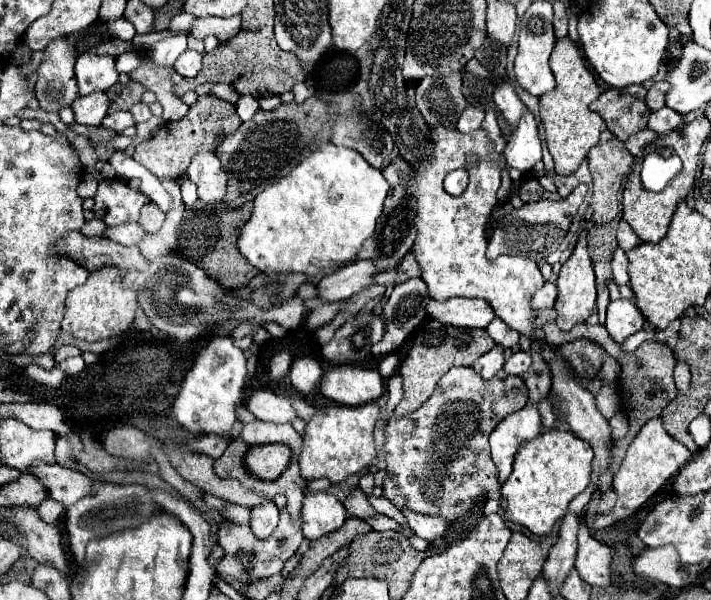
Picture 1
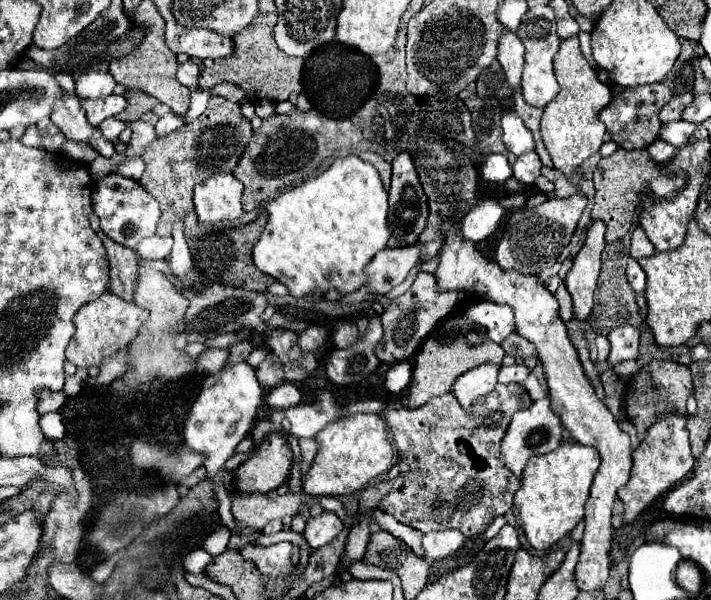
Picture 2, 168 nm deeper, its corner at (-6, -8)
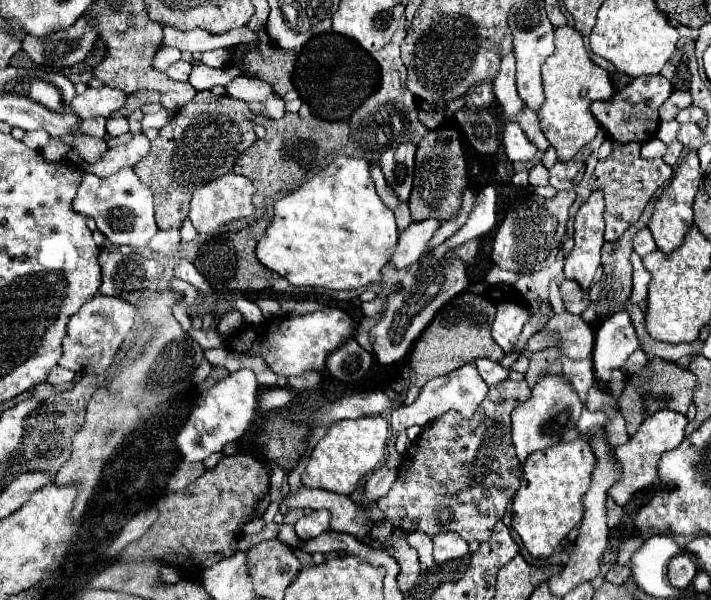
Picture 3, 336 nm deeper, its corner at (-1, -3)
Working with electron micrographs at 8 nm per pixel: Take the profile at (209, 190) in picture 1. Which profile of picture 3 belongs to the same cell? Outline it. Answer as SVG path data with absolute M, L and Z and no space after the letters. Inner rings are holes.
M225 174L201 188L197 188L193 192L193 198L191 198L191 210L189 210L189 220L193 222L195 230L199 234L207 234L219 226L225 226L233 220L239 220L239 218L247 218L253 214L255 206L251 202L255 194L255 186L249 178L245 176L237 176L237 174Z

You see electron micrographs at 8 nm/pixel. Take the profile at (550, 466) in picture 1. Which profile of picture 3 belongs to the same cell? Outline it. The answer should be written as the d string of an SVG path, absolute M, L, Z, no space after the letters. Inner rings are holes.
M579 438L575 442L559 442L547 450L539 450L523 462L523 476L521 486L513 498L513 530L521 536L525 548L535 558L549 558L555 546L571 532L571 528L579 526L583 520L583 494L589 490L591 474L595 470L595 454L589 446L589 440Z

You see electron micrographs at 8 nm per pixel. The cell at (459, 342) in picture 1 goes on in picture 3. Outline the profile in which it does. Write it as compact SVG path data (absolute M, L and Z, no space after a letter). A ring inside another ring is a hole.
M461 292L451 302L447 302L437 316L431 320L431 324L423 330L419 340L415 342L411 354L409 354L409 388L405 394L405 404L415 402L421 388L435 376L445 376L453 372L455 368L473 362L475 358L489 358L489 360L501 360L505 352L499 348L499 344L491 338L491 322L495 318L495 304L481 294L473 292Z

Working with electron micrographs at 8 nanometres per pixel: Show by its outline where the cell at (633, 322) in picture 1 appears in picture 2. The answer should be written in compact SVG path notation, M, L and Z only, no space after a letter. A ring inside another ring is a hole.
M620 325L616 327L610 335L610 355L608 361L620 363L626 359L636 359L638 357L638 345L640 345L640 331L636 331L636 327L632 325Z

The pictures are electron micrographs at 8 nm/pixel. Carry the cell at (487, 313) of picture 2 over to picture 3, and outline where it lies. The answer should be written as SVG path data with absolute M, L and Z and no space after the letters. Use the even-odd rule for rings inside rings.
M503 302L497 306L497 316L493 322L493 338L505 350L505 354L515 352L515 342L527 320L529 320L529 314L519 304Z

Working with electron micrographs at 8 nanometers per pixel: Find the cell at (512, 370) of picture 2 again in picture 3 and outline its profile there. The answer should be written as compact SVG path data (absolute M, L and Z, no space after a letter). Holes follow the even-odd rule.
M477 358L477 360L473 360L473 364L477 366L477 372L487 382L487 386L491 386L495 382L501 382L501 380L505 380L509 376L509 370L503 368L501 364L497 364L497 362L491 362L491 360L485 360L485 358Z

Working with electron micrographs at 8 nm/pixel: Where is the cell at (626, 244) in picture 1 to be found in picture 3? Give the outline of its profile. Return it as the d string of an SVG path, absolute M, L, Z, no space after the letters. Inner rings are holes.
M647 228L641 230L641 232L637 232L637 236L633 238L633 248L635 248L635 252L637 252L641 258L643 258L645 254L657 250L657 244L655 244L655 240L653 240L653 236L651 236L651 232L649 232Z

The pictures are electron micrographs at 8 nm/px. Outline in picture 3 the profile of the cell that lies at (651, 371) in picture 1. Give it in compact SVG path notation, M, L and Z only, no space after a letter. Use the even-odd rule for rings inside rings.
M651 358L639 372L631 374L627 378L627 386L623 390L623 394L619 396L619 412L623 414L625 422L627 422L627 432L629 436L633 436L639 428L639 424L649 418L651 414L667 408L667 410L675 410L681 414L687 414L691 402L693 402L693 388L695 388L695 374L679 368L673 362L667 362L663 358Z

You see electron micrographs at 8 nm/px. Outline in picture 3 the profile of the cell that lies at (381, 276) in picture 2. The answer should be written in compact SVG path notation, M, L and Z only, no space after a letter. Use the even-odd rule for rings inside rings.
M427 218L423 222L413 222L403 234L399 234L397 250L389 262L397 270L409 268L411 264L415 264L421 258L421 254L427 250L429 240L433 238L433 234L437 232L439 226L441 226L441 222L435 218Z

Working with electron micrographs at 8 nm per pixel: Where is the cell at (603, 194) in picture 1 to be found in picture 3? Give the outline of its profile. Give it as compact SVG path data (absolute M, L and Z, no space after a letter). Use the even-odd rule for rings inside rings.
M637 142L615 144L613 152L609 154L609 158L597 162L597 168L595 168L593 178L591 178L593 190L601 188L603 194L605 194L605 224L607 224L605 240L609 240L609 242L619 240L621 234L633 222L637 222L637 218L645 210L645 206L651 200L651 196L661 186L665 186L665 182L671 178L671 174L673 174L673 168L667 166L661 158L657 158L657 160L641 158Z

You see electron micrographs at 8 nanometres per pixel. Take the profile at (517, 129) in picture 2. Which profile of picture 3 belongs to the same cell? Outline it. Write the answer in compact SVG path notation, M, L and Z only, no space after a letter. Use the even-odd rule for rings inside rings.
M507 122L503 130L503 146L509 160L513 162L529 162L537 154L535 144L529 142L529 138L525 136L525 132L517 122Z

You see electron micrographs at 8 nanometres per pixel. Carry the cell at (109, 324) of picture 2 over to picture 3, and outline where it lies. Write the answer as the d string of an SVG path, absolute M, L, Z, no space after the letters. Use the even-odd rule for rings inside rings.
M95 294L93 298L89 298L67 322L67 334L63 340L63 356L59 360L59 366L73 370L75 374L103 374L109 368L121 342L125 340L127 332L131 330L135 314L137 308L127 300L103 294Z

